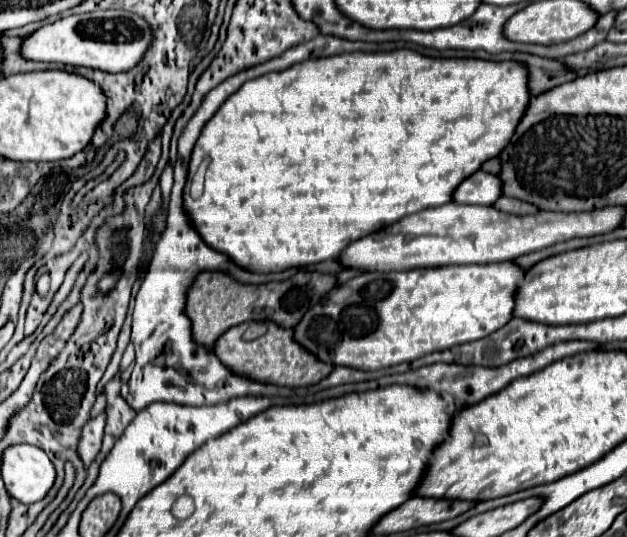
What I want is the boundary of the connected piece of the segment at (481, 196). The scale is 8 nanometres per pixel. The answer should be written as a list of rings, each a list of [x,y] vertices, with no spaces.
[[[476,171],[456,187],[452,201],[468,205],[492,205],[500,195],[500,179],[492,173]]]

